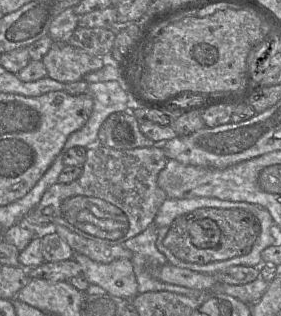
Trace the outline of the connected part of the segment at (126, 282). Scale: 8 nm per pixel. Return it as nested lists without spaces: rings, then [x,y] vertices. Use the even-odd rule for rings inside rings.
[[[74,253],[73,259],[81,266],[86,280],[102,287],[108,294],[126,300],[131,300],[138,294],[131,260],[123,258],[110,263],[99,263],[79,253]]]

